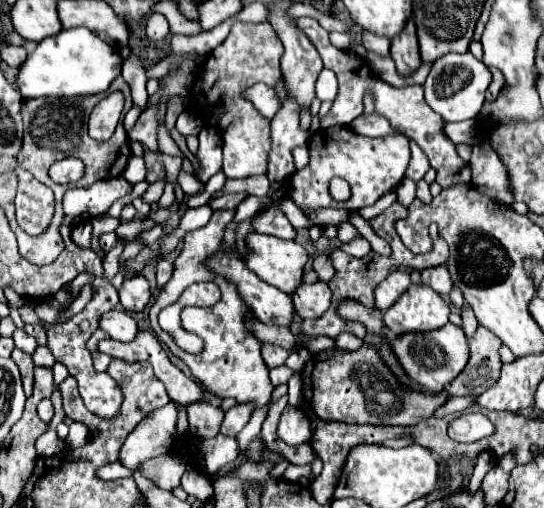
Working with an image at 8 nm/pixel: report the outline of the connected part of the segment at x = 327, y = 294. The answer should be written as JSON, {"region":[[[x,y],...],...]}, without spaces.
{"region":[[[321,280],[315,284],[299,284],[293,294],[293,304],[299,318],[319,318],[331,304],[331,290]]]}

